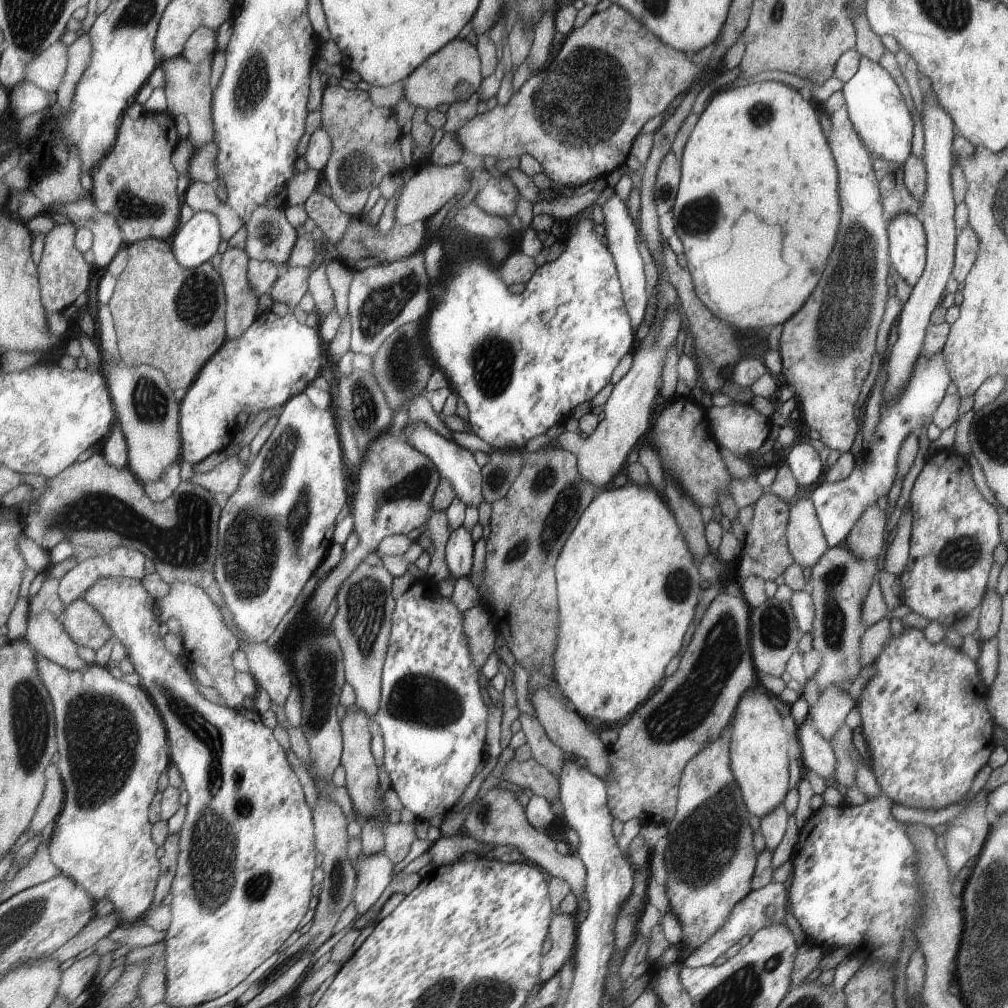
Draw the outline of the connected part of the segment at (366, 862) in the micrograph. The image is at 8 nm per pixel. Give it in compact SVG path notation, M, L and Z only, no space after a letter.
M382 851L379 854L371 854L369 858L362 853L355 866L358 876L354 903L357 913L362 916L381 898L387 886L391 884L395 864Z

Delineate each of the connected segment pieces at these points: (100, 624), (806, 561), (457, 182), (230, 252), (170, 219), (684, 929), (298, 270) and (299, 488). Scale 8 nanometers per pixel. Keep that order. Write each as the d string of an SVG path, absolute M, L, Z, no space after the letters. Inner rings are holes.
M83 597L65 606L60 619L65 626L65 632L80 648L88 647L97 651L116 638L106 619Z
M808 497L801 498L789 508L786 538L791 558L802 569L813 568L828 545L815 518L811 500Z
M428 162L416 165L414 174L405 182L401 189L400 198L395 204L395 219L397 224L409 224L414 221L425 221L436 213L445 203L457 194L464 194L470 188L472 170L461 162L443 166L433 166Z
M227 247L222 254L220 274L227 294L226 334L241 338L257 318L259 294L251 286L249 268L252 260L245 250Z
M142 112L137 120L125 115L115 146L91 174L96 206L101 212L115 216L127 246L149 238L169 239L181 224L179 172L171 162L175 144L181 140L176 134L177 124L171 112Z
M733 717L713 742L709 742L683 766L677 790L677 810L671 822L665 824L667 845L663 850L663 859L667 872L666 896L670 912L677 916L681 924L681 936L676 941L689 952L710 938L727 921L731 910L750 894L751 874L754 874L757 861L748 824L749 814L730 770L731 722Z
M292 266L283 271L269 293L271 299L273 302L282 302L291 309L293 306L299 306L299 302L309 292L309 276L310 268L303 266Z
M304 392L293 396L284 405L279 422L261 452L250 459L239 488L227 500L220 517L215 578L225 607L233 614L239 646L265 643L271 638L287 612L295 606L305 584L321 566L334 543L337 516L349 504L347 467L334 409L319 410Z

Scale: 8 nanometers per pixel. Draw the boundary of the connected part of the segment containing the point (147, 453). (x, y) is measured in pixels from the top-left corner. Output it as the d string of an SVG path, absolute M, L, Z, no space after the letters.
M113 364L106 379L114 399L119 426L129 446L128 468L141 484L153 484L157 480L161 482L165 470L169 470L173 462L182 459L180 403L173 396L174 390L171 390L161 370L147 364L135 367Z

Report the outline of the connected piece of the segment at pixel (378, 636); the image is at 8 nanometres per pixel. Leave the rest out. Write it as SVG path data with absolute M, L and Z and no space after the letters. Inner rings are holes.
M363 562L343 584L343 588L337 594L336 601L338 604L338 611L332 620L331 630L335 634L337 640L341 644L344 664L346 668L346 682L356 693L356 705L369 714L369 718L375 723L375 716L377 716L380 702L382 701L383 689L383 672L386 666L386 659L389 652L390 638L395 613L395 598L394 598L394 576L380 564L371 566L367 562Z

